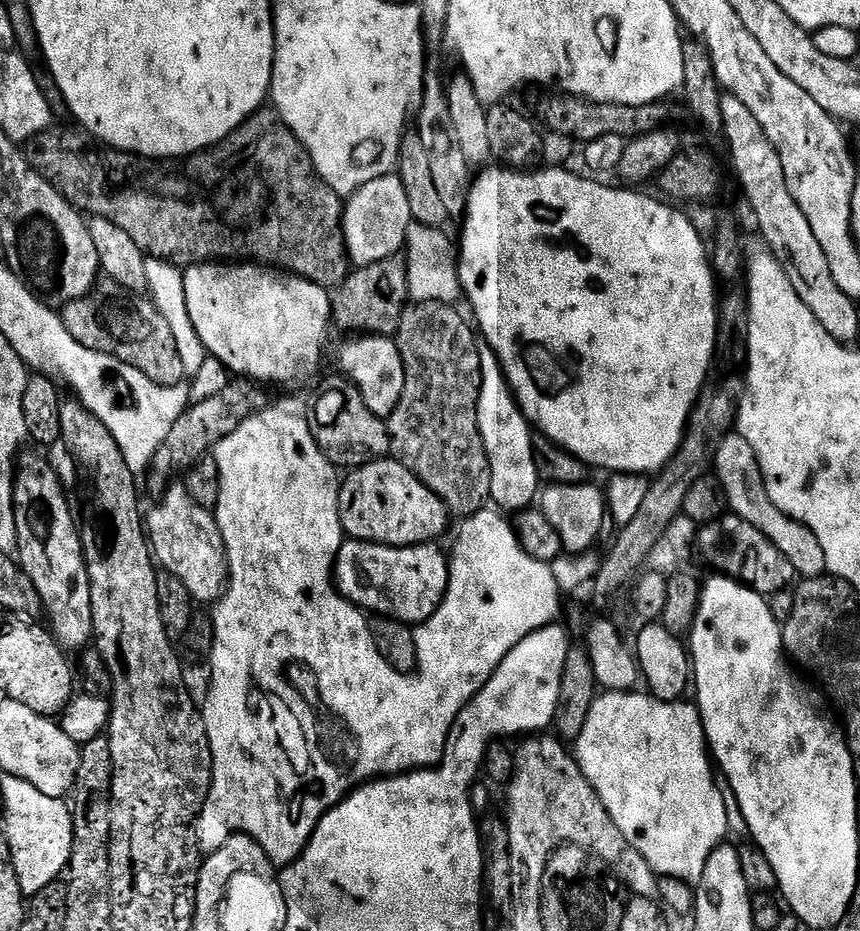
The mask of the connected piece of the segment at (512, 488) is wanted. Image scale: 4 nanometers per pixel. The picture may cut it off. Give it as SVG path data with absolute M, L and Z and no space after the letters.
M491 350L481 351L478 363L480 365L478 430L482 434L482 442L490 462L490 490L492 491L490 500L497 509L505 513L523 512L525 508L533 507L542 488L540 475L534 466L532 449L534 432L517 404L512 389L508 386L508 379L504 377L500 363L496 361L496 355Z

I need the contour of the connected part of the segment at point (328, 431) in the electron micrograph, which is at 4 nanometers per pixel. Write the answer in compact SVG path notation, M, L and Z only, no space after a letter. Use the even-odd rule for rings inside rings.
M340 378L333 388L328 388L316 400L316 405L312 408L310 415L312 433L322 454L326 456L329 462L336 465L340 470L355 470L363 464L373 464L375 460L385 459L392 451L392 437L388 434L387 423L381 417L375 416L374 413L366 406L360 392L355 388L352 381L347 378Z

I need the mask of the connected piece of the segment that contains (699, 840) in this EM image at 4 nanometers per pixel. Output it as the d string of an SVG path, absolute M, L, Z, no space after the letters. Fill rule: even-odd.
M640 690L631 692L601 691L597 695L596 701L590 706L590 714L586 714L586 726L582 726L580 735L574 741L574 755L580 764L582 774L588 779L590 786L594 786L598 798L602 798L610 818L614 818L614 826L618 826L618 830L622 830L626 842L630 842L630 846L634 846L634 850L638 850L638 854L642 854L642 858L646 858L646 862L650 862L657 877L669 876L675 880L683 880L689 886L695 886L700 883L702 870L706 870L706 862L710 858L710 854L717 846L725 843L726 837L729 835L727 806L723 800L725 789L716 785L717 773L714 771L708 737L704 734L704 720L700 717L700 710L695 703L684 704L685 702L658 700L651 694L641 692Z

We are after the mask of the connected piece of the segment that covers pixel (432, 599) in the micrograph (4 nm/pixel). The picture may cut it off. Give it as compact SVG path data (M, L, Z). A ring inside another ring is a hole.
M345 539L336 555L334 583L341 596L368 614L388 616L409 626L419 626L439 612L440 604L448 593L448 566L446 558L435 543L416 544L412 548L391 548L385 544L367 544L365 540Z

